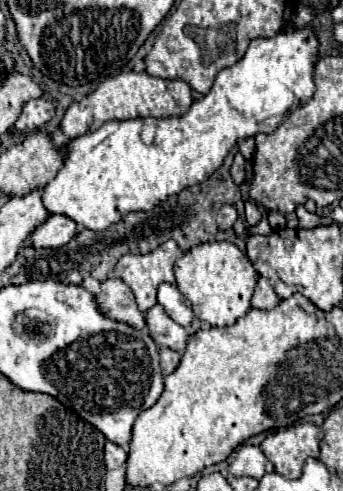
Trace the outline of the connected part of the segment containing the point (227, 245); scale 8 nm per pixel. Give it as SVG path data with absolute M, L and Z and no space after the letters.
M224 240L190 248L180 260L176 260L174 274L178 290L188 298L194 316L200 322L210 326L230 326L252 308L250 298L258 280L258 272L254 270L248 256L232 242Z

